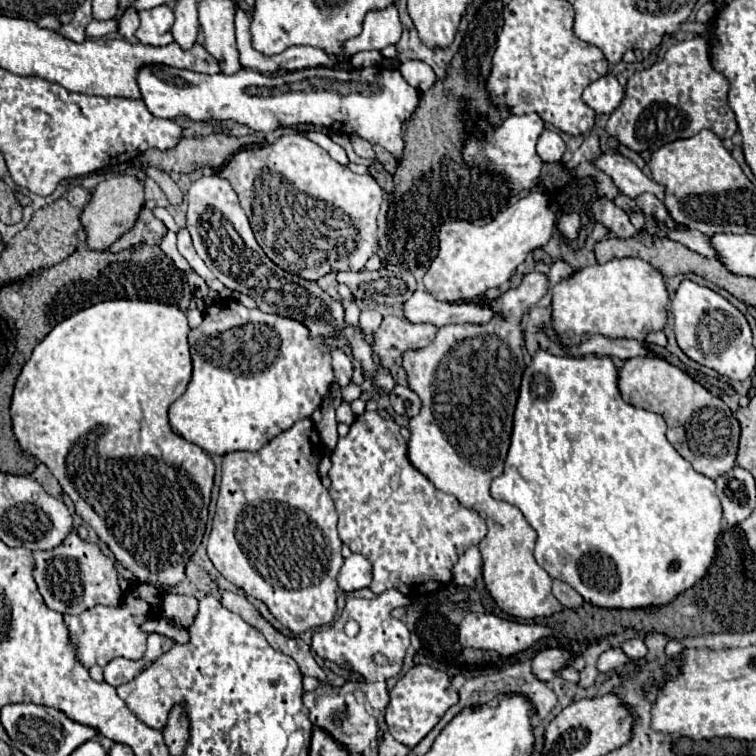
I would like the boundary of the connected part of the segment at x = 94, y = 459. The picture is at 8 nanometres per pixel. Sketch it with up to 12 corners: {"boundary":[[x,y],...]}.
{"boundary":[[117,299],[33,349],[19,447],[179,585],[215,463],[167,419],[189,325]]}

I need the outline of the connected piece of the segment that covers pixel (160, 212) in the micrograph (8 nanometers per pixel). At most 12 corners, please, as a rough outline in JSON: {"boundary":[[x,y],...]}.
{"boundary":[[155,207],[153,215],[165,223],[169,231],[175,231],[179,227],[175,225],[173,217],[167,209]]}

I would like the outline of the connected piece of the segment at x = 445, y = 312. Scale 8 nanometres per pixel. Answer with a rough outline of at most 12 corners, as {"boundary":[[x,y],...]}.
{"boundary":[[427,291],[405,303],[411,323],[485,325],[489,305],[445,303]]}

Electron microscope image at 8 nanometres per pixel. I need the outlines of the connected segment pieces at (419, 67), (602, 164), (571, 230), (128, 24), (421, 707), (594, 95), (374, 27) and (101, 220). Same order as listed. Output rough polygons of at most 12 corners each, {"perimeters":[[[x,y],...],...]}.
{"perimeters":[[[405,61],[399,71],[421,93],[437,81],[423,61]],[[619,153],[593,161],[623,195],[653,193],[665,201],[665,187],[645,177]],[[565,213],[559,219],[559,231],[567,239],[579,233],[579,215]],[[133,7],[121,17],[119,33],[129,39],[139,27]],[[415,665],[391,689],[389,733],[409,749],[459,701],[449,677]],[[603,75],[583,91],[583,101],[613,113],[625,97],[615,75]],[[397,5],[369,11],[347,55],[381,51],[401,39]],[[143,181],[99,183],[83,209],[91,249],[107,249],[139,219]]]}

